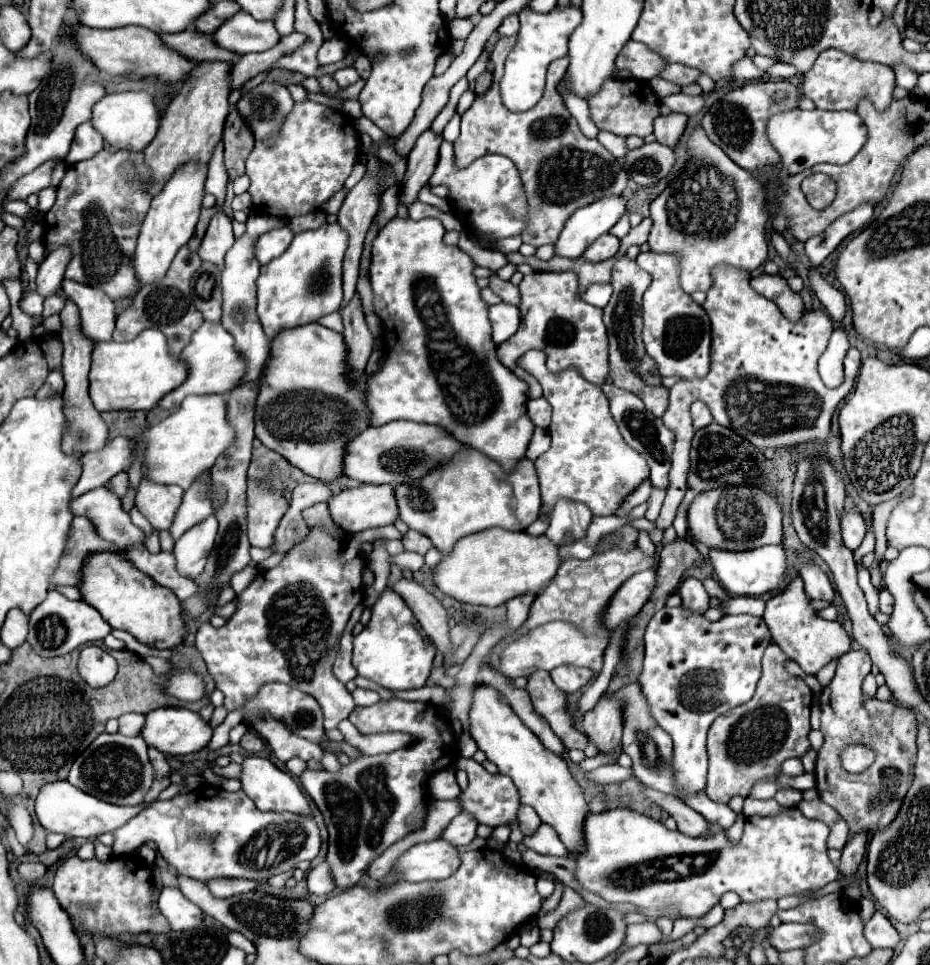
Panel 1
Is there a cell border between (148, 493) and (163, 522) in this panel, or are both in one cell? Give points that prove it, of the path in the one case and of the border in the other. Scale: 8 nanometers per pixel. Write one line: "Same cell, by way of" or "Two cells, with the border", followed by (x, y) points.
Same cell, by way of (152, 507)

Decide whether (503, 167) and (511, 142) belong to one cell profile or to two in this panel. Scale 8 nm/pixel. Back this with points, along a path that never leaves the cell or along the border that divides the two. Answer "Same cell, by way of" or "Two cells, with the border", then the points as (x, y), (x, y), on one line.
Two cells, with the border (464, 169), (470, 166), (474, 160), (486, 154), (507, 156), (520, 171), (520, 178), (522, 179), (527, 199)

